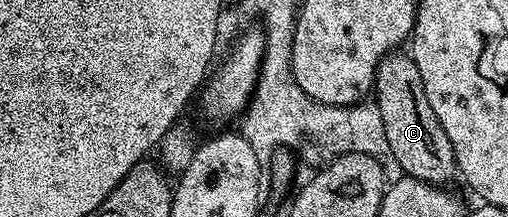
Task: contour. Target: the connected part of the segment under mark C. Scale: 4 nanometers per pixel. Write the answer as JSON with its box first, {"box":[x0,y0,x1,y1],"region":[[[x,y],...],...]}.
{"box":[375,51,459,187],"region":[[[394,51],[379,63],[375,82],[375,104],[383,115],[383,127],[389,140],[389,153],[397,160],[400,172],[407,177],[414,177],[438,187],[448,186],[449,180],[458,176],[459,170],[455,151],[451,147],[451,139],[447,139],[447,131],[443,131],[443,123],[431,111],[431,102],[427,100],[427,87],[423,87],[423,75],[419,75],[419,67],[412,56],[404,52]]]}

